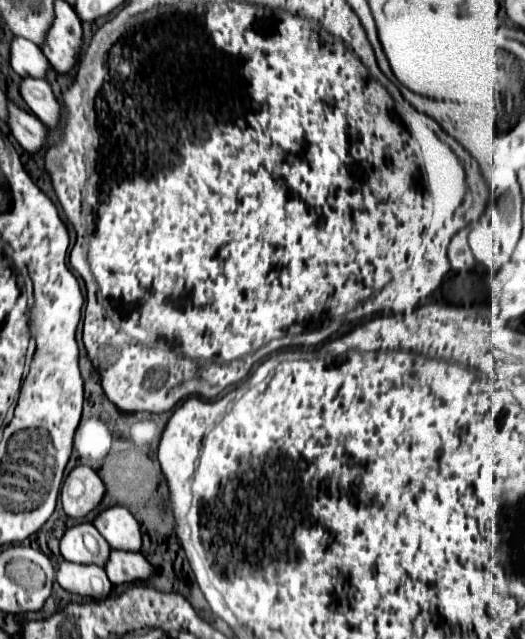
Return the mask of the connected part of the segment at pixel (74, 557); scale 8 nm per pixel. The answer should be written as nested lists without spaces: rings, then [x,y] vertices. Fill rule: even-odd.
[[[79,524],[79,526],[73,526],[65,532],[65,536],[61,538],[61,554],[65,560],[69,562],[77,562],[77,564],[97,564],[97,566],[105,566],[107,562],[107,556],[111,552],[111,546],[105,542],[105,538],[97,532],[97,528],[93,524]],[[85,534],[93,534],[99,542],[99,548],[101,548],[101,554],[99,556],[93,556],[87,548],[85,548],[85,542],[83,542],[83,536]]]

